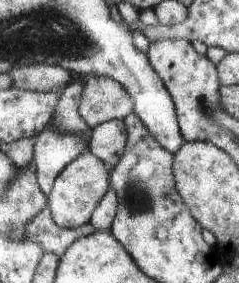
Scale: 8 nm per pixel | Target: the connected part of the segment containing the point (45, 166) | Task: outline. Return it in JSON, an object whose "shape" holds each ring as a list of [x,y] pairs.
{"shape":[[[51,124],[38,136],[35,146],[33,148],[34,158],[36,160],[37,180],[40,184],[41,190],[45,196],[49,196],[54,187],[55,179],[81,154],[89,150],[89,143],[87,143],[81,136],[69,135],[68,133],[61,133],[57,131]]]}

